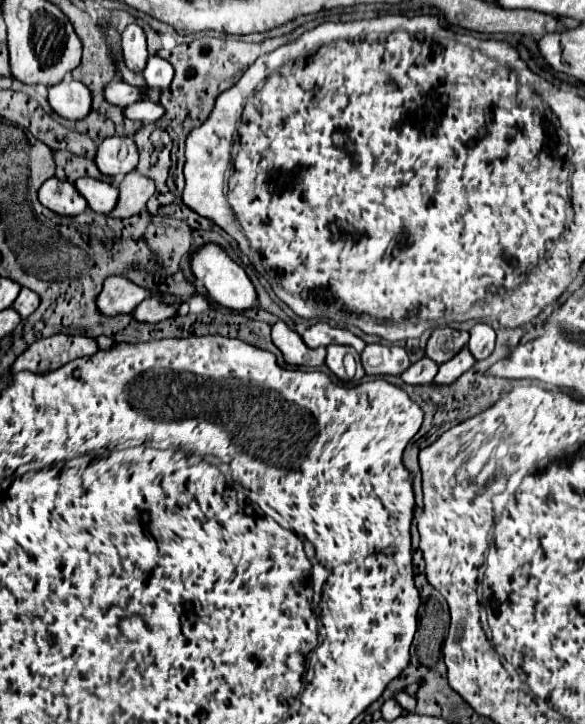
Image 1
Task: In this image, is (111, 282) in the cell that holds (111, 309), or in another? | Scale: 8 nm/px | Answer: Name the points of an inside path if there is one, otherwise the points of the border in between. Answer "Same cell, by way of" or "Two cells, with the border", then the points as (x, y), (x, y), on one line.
Same cell, by way of (114, 306)

